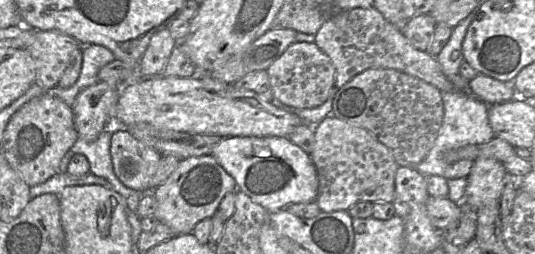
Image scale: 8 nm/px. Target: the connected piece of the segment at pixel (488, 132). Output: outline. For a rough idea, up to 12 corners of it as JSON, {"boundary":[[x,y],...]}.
{"boundary":[[463,91],[441,92],[437,139],[415,169],[443,176],[444,155],[495,135],[488,104]]}

